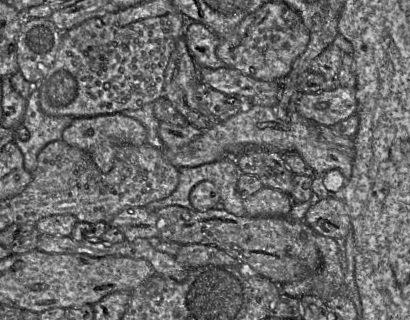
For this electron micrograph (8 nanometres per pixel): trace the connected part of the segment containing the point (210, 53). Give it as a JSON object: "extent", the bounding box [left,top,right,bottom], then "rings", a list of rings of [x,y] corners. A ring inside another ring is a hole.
{"extent":[182,18,226,69],"rings":[[[185,18],[185,25],[182,27],[182,36],[184,36],[188,50],[198,68],[218,69],[226,66],[216,54],[220,37],[205,25],[193,22],[187,26]]]}

